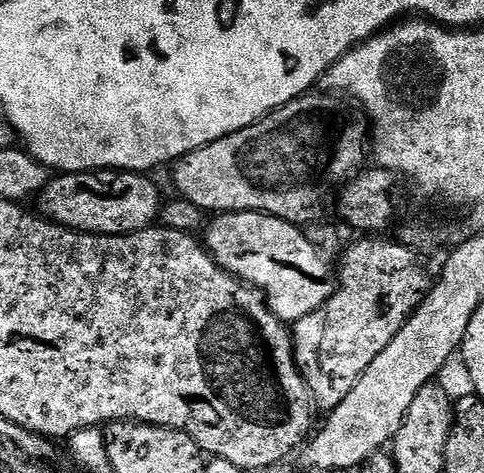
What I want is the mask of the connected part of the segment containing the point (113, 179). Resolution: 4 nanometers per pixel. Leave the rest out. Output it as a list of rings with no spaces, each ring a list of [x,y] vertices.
[[[90,169],[84,173],[59,173],[52,176],[45,188],[37,194],[38,212],[46,217],[48,221],[56,221],[66,229],[75,229],[79,233],[103,233],[106,237],[122,237],[125,233],[139,233],[143,229],[150,229],[156,224],[161,213],[161,200],[159,201],[159,189],[150,181],[147,173],[130,173],[124,169]]]

